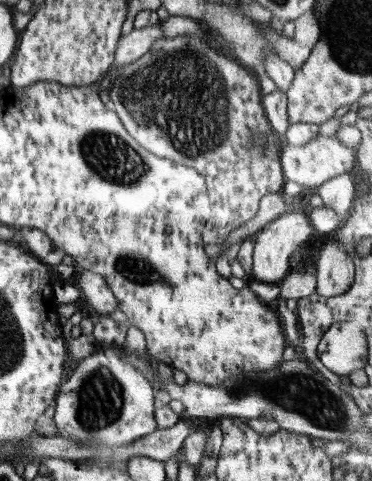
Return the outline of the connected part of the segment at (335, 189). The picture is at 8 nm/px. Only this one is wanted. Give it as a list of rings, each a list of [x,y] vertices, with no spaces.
[[[351,172],[326,181],[322,186],[319,186],[317,194],[324,201],[325,207],[334,209],[342,220],[347,220],[356,196]]]

